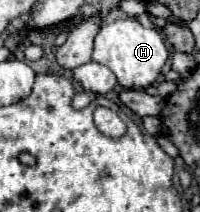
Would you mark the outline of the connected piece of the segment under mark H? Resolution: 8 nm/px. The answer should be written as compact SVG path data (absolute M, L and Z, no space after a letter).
M124 17L110 23L102 23L94 39L92 61L112 69L124 89L146 89L158 79L168 55L170 53L166 49L166 41L160 29L146 29L134 17Z

